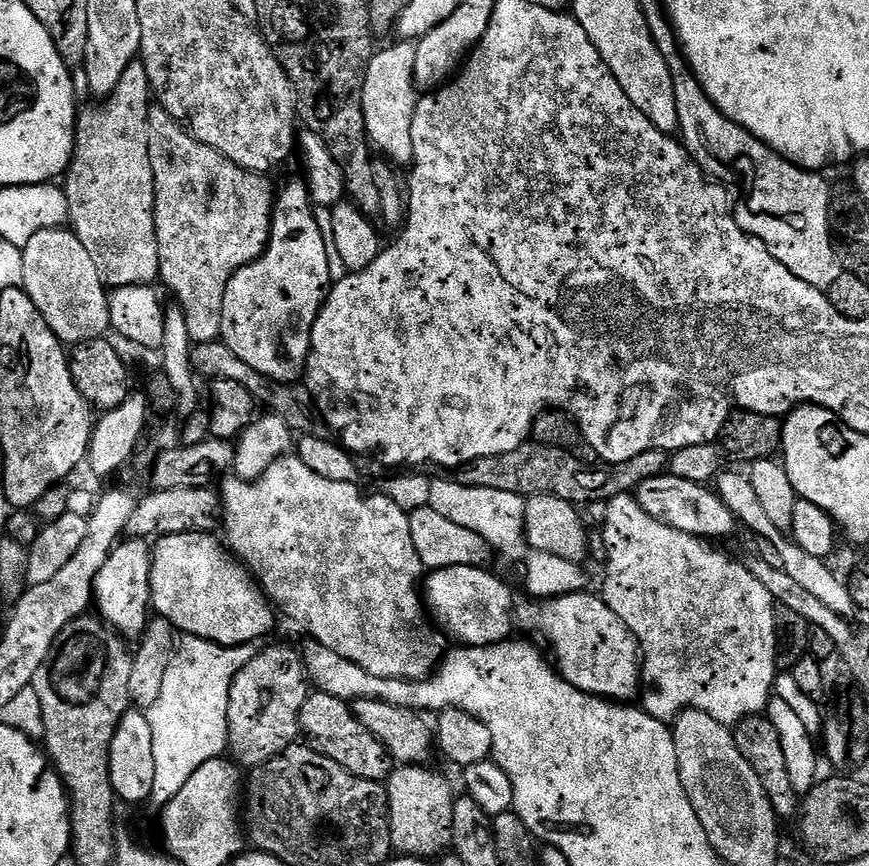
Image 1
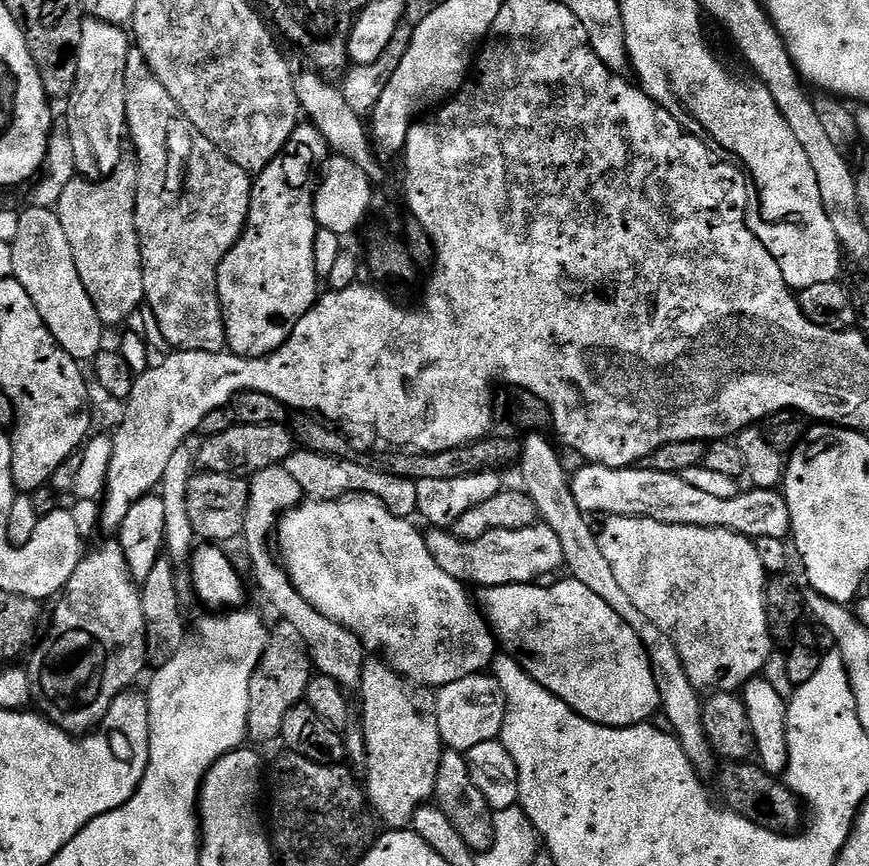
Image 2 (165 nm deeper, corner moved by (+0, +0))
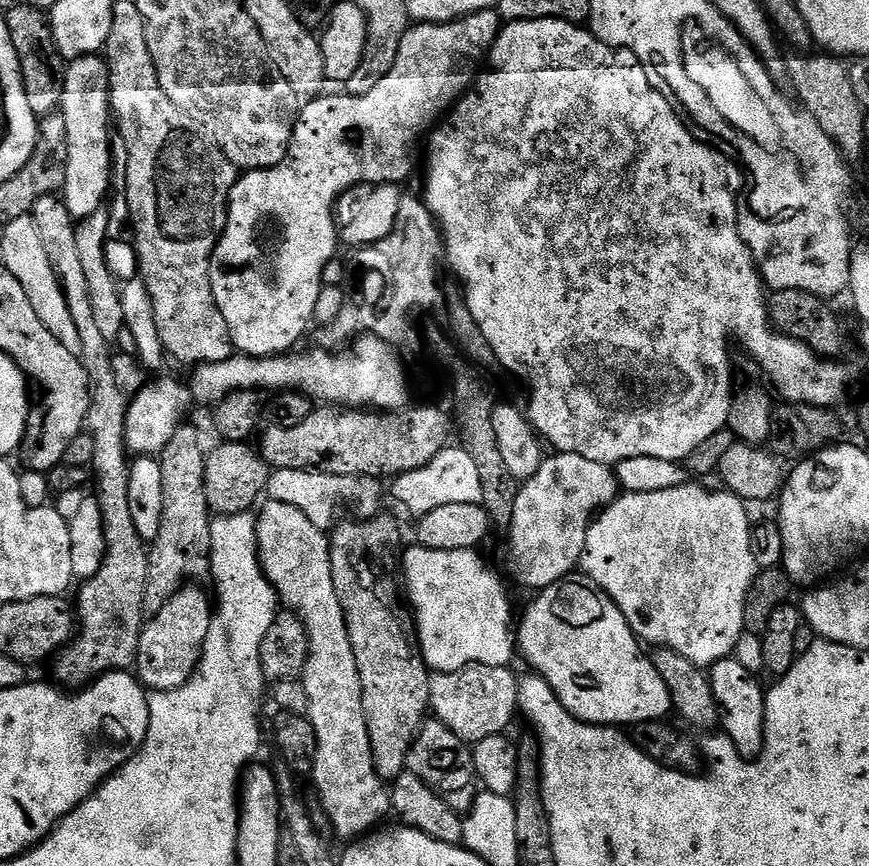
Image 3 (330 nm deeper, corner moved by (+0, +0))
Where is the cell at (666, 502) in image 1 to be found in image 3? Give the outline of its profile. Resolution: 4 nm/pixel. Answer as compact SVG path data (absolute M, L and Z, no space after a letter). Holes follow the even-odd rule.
M556 452L540 464L538 474L523 481L508 536L512 576L528 588L543 590L571 577L584 556L588 526L618 495L615 471L573 452Z

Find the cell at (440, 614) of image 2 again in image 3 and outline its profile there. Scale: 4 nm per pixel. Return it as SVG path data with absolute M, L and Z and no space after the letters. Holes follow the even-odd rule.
M407 548L402 552L402 588L414 613L414 635L420 655L429 669L453 672L471 664L509 667L513 663L512 655L515 657L518 652L514 616L512 620L503 582L488 569L487 562L479 556L481 553L471 548Z

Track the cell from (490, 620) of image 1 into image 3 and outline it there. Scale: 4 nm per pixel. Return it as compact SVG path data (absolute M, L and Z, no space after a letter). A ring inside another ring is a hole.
M565 578L543 589L540 596L518 620L518 652L531 671L548 681L550 690L566 706L566 710L583 724L597 726L635 726L647 720L662 720L673 711L670 690L662 682L662 674L640 649L641 641L626 622L622 610L587 578Z

